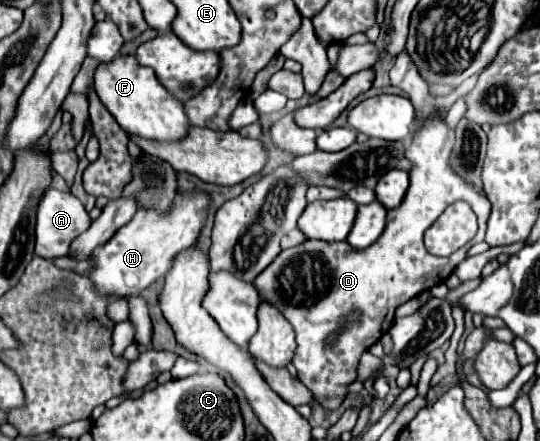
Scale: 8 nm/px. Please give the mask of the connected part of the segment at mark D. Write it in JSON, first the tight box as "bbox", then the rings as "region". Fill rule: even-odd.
{"bbox":[254,117,490,411],"region":[[[432,117],[432,119],[422,121],[420,129],[412,135],[410,147],[406,147],[406,157],[412,161],[408,193],[404,195],[404,201],[396,209],[388,211],[386,229],[384,229],[382,237],[378,237],[378,241],[374,241],[374,245],[358,251],[358,249],[352,249],[346,241],[326,243],[326,241],[308,239],[294,249],[284,249],[254,279],[254,285],[260,291],[260,297],[264,301],[272,303],[276,309],[280,309],[286,315],[286,319],[292,323],[292,327],[296,331],[296,351],[294,351],[292,365],[298,371],[298,379],[312,391],[314,401],[320,403],[324,407],[324,411],[338,409],[340,403],[346,399],[348,385],[356,379],[356,367],[358,367],[360,355],[364,351],[368,351],[384,333],[388,333],[388,329],[394,323],[396,307],[406,303],[408,299],[420,295],[422,291],[428,291],[438,283],[444,283],[448,279],[448,275],[456,269],[456,265],[468,257],[468,249],[474,243],[484,241],[486,221],[490,215],[490,201],[486,199],[486,195],[480,195],[472,185],[464,183],[462,179],[456,177],[454,171],[450,171],[448,159],[450,159],[452,145],[454,145],[454,131],[450,131],[446,127],[444,117]],[[458,199],[466,201],[474,209],[474,213],[478,217],[478,233],[470,243],[466,243],[462,249],[454,251],[452,255],[434,257],[426,251],[422,235],[442,215],[442,211]],[[352,311],[358,311],[360,317],[352,319],[350,317]],[[336,331],[340,331],[336,341],[326,343],[326,339]]]}

